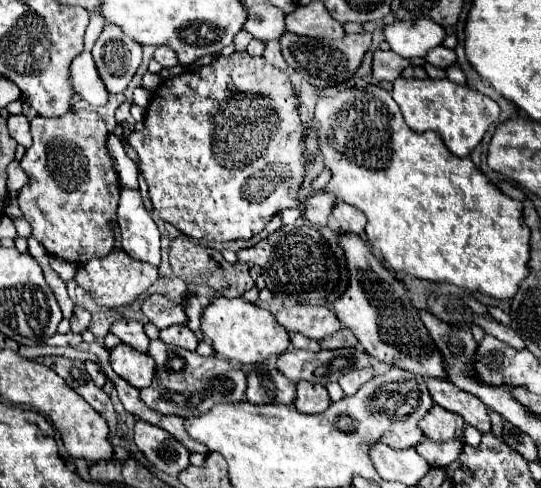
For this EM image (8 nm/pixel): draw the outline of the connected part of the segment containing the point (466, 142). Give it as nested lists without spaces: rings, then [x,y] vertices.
[[[395,79],[395,101],[403,113],[405,123],[413,131],[435,131],[441,135],[447,149],[457,157],[467,157],[483,139],[489,125],[499,117],[499,105],[469,89],[467,85],[449,79]]]

